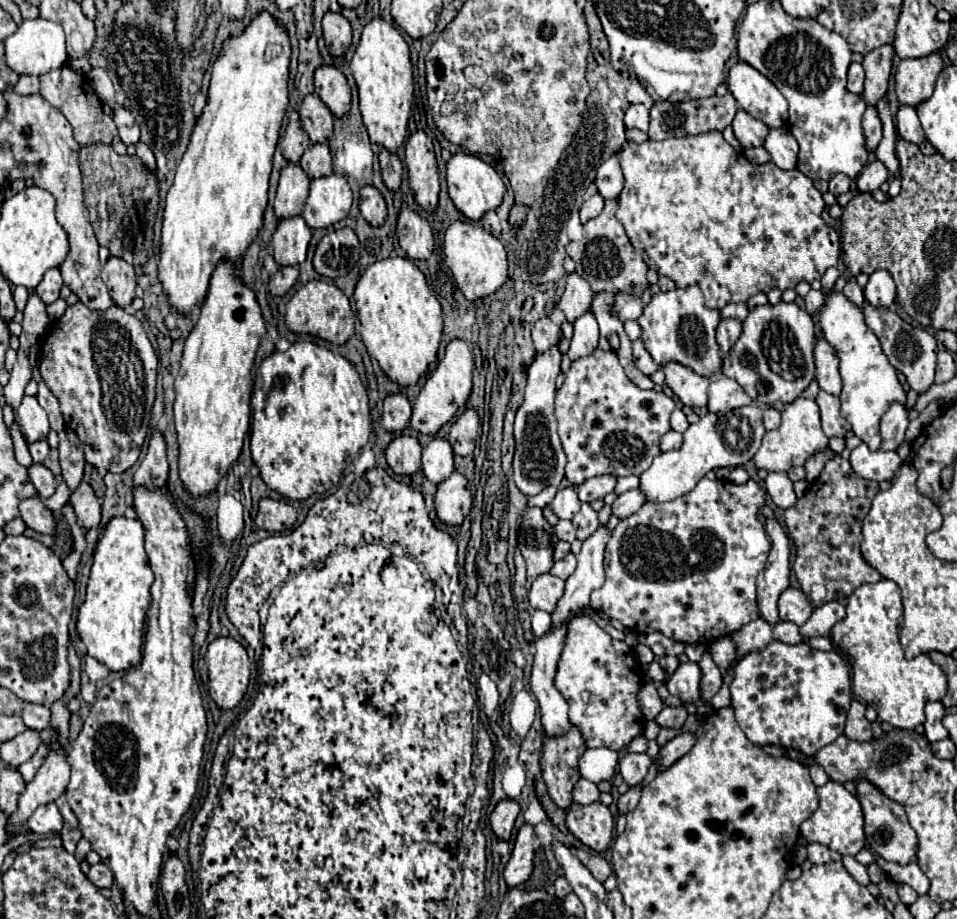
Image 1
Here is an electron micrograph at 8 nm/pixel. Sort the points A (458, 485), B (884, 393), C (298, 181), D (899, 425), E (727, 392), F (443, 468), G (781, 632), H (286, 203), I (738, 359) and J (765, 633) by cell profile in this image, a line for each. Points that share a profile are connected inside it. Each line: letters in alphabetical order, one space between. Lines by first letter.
A
B
C H
D
E
F
G
I
J

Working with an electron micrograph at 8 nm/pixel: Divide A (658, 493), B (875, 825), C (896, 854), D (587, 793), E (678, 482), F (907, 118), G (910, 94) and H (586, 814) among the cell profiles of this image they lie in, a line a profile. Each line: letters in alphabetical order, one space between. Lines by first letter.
A E
B C
D
F
G
H

